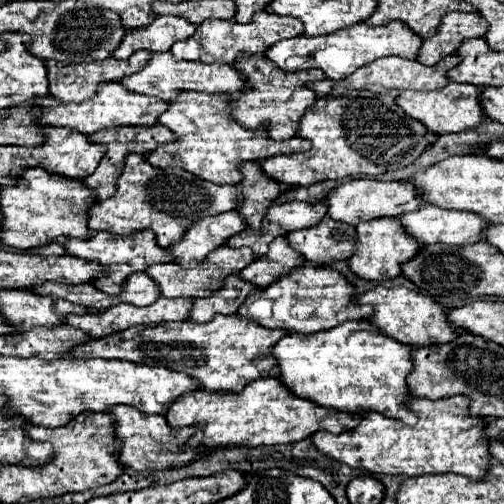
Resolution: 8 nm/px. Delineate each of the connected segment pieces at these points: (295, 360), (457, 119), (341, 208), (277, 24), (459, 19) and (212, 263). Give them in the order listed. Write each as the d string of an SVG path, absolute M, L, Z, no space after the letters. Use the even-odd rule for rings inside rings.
M347 321L329 331L311 335L289 333L271 349L271 353L279 361L281 381L297 397L337 411L377 411L385 417L401 419L407 425L417 423L417 415L407 407L411 397L407 375L413 371L411 347L385 337L369 321Z
M449 83L445 89L439 89L439 91L405 91L397 97L397 103L413 119L421 121L431 133L445 135L445 133L461 133L481 125L485 113L483 113L479 95L481 95L481 87L477 85Z
M353 179L333 189L325 201L329 205L329 217L335 221L345 221L349 225L359 225L361 221L371 221L377 217L399 217L421 209L423 201L417 189L409 181L375 181L375 179Z
M261 11L253 17L249 25L241 25L235 21L205 21L197 27L195 35L173 45L171 53L177 59L185 61L201 61L201 63L235 63L237 55L263 55L271 45L283 39L291 39L303 33L303 23L293 17L281 17L275 13Z
M453 11L443 17L439 33L425 39L417 61L423 65L437 65L443 57L453 55L465 39L485 37L489 23L479 13L459 13Z
M223 245L213 255L209 255L203 265L199 265L195 269L185 269L177 263L157 263L157 265L147 269L147 275L151 275L155 279L155 283L161 287L163 297L209 297L211 293L215 293L217 289L223 287L225 277L229 277L233 273L239 273L253 259L257 259L257 255L249 247L231 249L231 247Z

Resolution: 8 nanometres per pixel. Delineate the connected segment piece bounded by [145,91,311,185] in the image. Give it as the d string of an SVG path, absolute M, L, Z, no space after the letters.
M197 91L179 93L179 99L173 101L169 109L159 117L159 123L177 133L179 141L161 145L157 151L145 155L147 161L153 167L161 169L181 167L205 181L237 185L243 177L239 173L239 165L245 161L261 161L283 153L303 153L311 149L311 143L301 137L293 137L289 141L275 141L267 135L265 127L257 127L251 131L243 125L237 125L237 121L229 113L231 103L227 101L229 95L207 95Z

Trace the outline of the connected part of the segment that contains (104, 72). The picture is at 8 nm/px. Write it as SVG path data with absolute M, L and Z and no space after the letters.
M137 51L127 61L121 61L115 57L109 57L101 63L93 61L93 63L77 63L77 65L61 65L59 61L45 61L47 69L49 69L49 89L51 89L53 97L57 97L65 103L73 103L73 101L83 103L83 101L89 101L97 93L97 87L101 83L121 81L123 77L133 75L139 69L143 69L149 63L149 59L151 59L151 51Z

